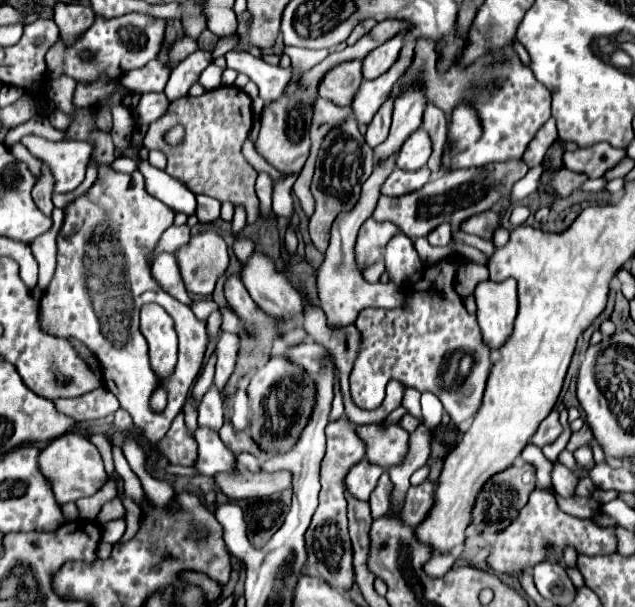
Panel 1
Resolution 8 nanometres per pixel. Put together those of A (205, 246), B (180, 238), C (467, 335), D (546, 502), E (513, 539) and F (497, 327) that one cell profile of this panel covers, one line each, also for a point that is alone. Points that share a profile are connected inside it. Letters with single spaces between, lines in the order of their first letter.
A
B
C
D E
F

